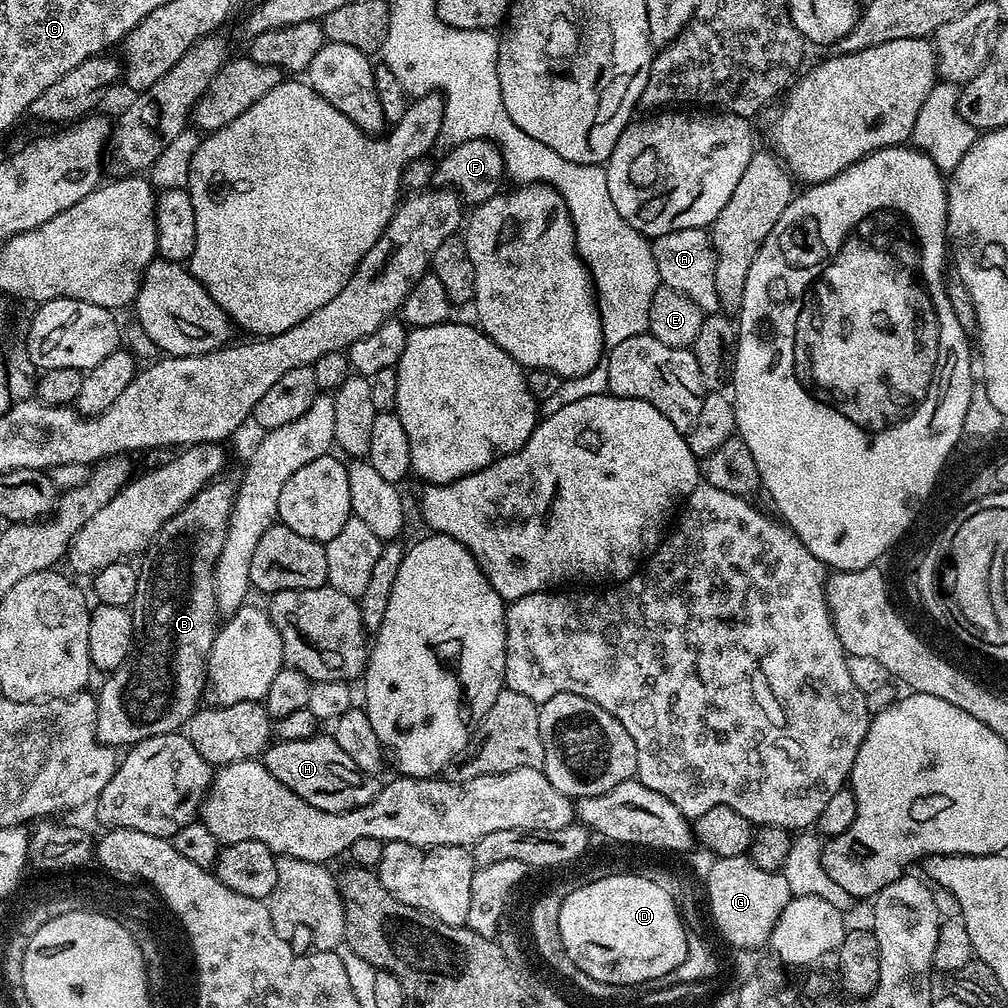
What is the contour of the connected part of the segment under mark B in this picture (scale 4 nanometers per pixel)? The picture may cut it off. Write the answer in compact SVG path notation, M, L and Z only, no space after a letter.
M217 478L211 484L207 484L195 498L190 502L186 502L186 506L182 510L178 510L178 514L174 514L174 518L170 518L156 531L152 538L152 543L148 545L146 551L143 553L144 561L139 561L138 571L140 577L138 578L138 590L134 594L130 605L132 614L132 631L138 637L135 641L134 647L127 660L120 665L119 668L114 669L113 672L107 673L104 685L101 686L100 692L96 696L96 737L107 748L115 748L117 750L123 749L125 746L131 746L142 742L151 736L158 734L170 734L171 732L180 732L181 729L187 725L188 719L196 713L197 708L202 704L202 693L206 683L206 657L218 631L218 613L216 610L216 583L214 582L214 570L218 558L222 554L222 546L226 542L226 530L230 522L230 514L234 506L234 498L236 497L237 485L232 484L225 478Z

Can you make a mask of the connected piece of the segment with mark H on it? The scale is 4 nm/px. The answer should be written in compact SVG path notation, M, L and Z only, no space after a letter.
M317 734L301 740L276 740L262 753L262 762L282 786L294 790L298 798L327 812L349 812L374 802L382 784L373 773L358 770L331 734Z

